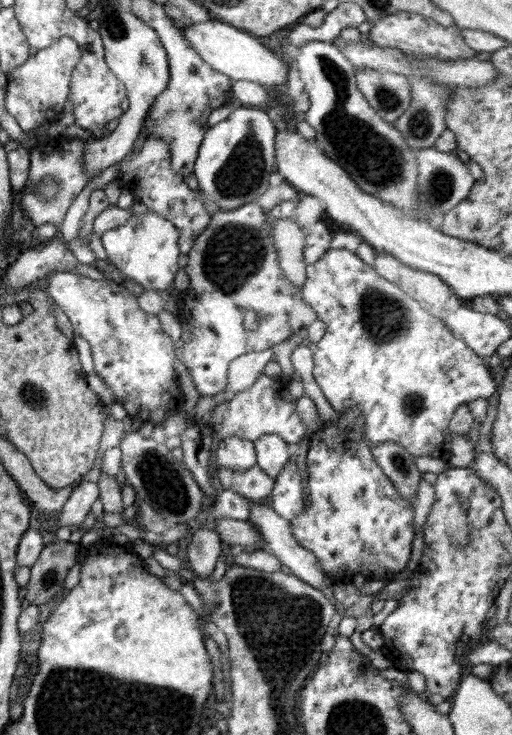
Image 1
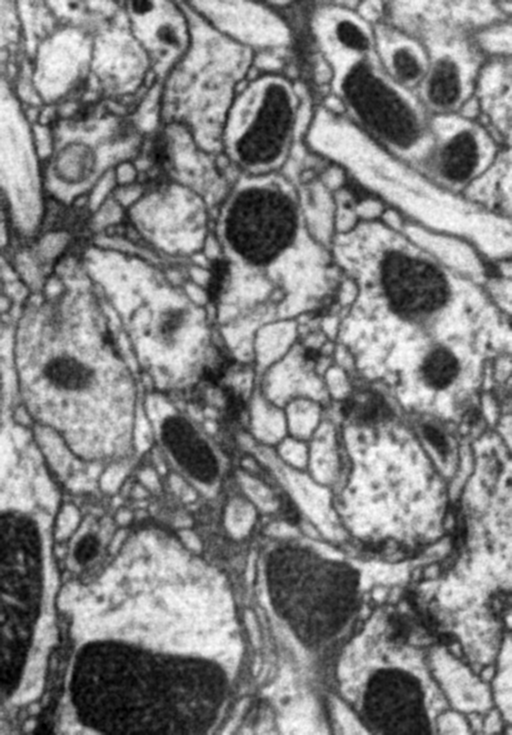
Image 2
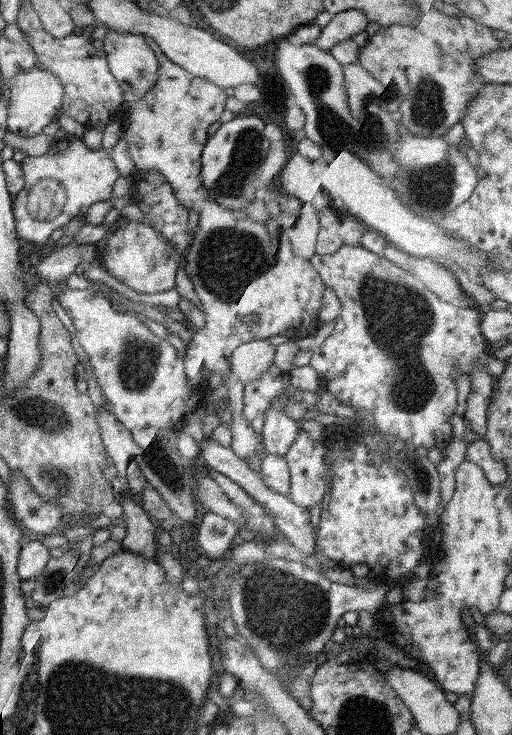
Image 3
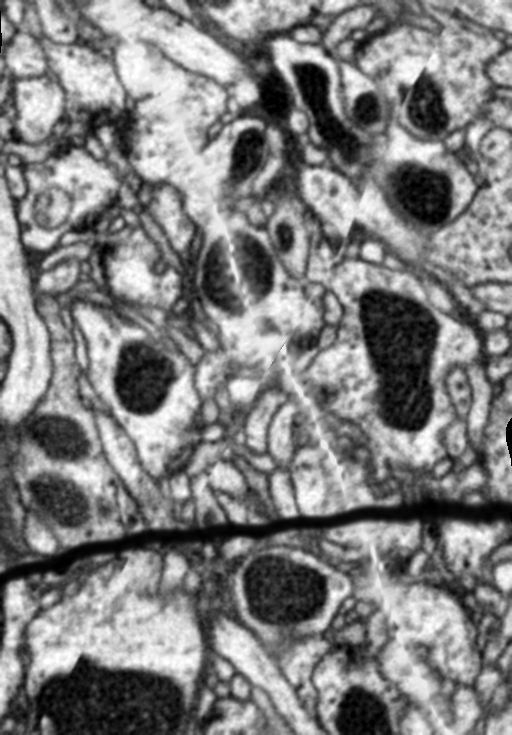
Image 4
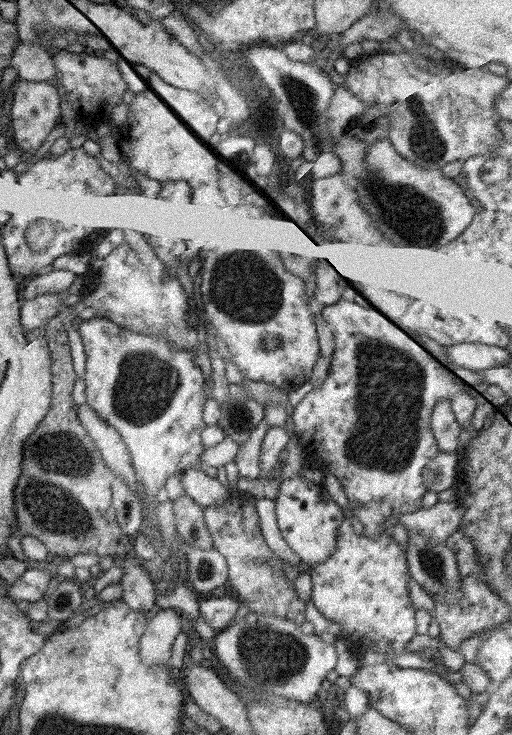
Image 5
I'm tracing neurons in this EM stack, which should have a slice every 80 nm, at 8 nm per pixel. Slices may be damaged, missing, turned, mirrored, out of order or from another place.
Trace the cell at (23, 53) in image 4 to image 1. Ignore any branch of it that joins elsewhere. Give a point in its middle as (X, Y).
(12, 47)

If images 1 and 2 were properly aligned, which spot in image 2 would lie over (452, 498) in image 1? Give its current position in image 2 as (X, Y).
(483, 463)

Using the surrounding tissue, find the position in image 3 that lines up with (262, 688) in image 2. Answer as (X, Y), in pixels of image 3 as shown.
(232, 709)

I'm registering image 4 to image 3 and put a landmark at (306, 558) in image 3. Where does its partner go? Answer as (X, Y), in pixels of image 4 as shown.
(304, 544)

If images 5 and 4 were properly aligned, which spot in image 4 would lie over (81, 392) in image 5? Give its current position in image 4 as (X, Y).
(84, 377)

